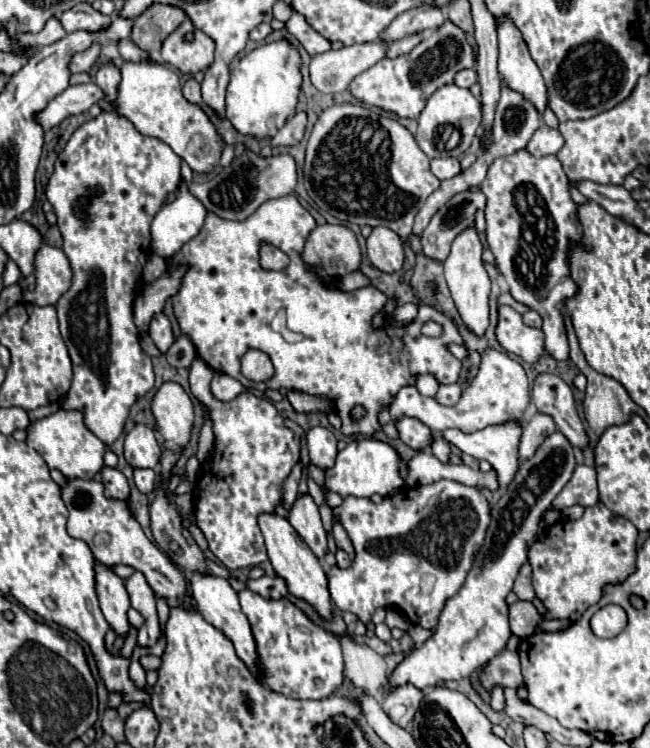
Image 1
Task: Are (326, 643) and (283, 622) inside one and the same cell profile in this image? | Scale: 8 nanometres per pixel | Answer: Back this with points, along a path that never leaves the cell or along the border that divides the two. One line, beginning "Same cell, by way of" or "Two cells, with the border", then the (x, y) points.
Same cell, by way of (308, 660), (287, 652)

